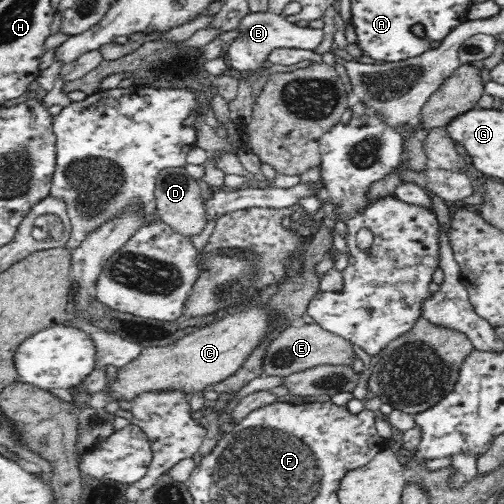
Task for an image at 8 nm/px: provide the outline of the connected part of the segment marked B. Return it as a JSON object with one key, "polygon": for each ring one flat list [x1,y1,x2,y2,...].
{"polygon":[[250,11,238,24,236,24,238,36,233,42,225,45,223,57,228,64,230,71,240,75,265,72,264,64,268,62,268,56,276,48,302,48,304,50,315,50,323,39,323,30,314,28,300,28,299,25,291,23,282,15,268,11]]}

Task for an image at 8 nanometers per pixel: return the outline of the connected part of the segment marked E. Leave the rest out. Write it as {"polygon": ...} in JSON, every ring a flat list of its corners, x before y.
{"polygon":[[297,323,286,326,282,332,270,341,262,360,263,371,267,376,286,377,318,366,348,367,354,366,356,353,351,342,342,336,324,330,316,323]]}

